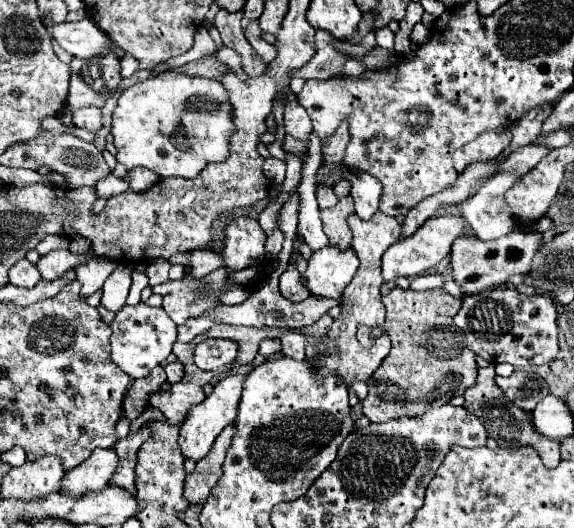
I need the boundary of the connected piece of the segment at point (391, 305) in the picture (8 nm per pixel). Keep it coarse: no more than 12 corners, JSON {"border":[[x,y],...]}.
{"border":[[395,287],[389,355],[367,383],[371,423],[421,417],[463,395],[475,353],[443,289]]}

